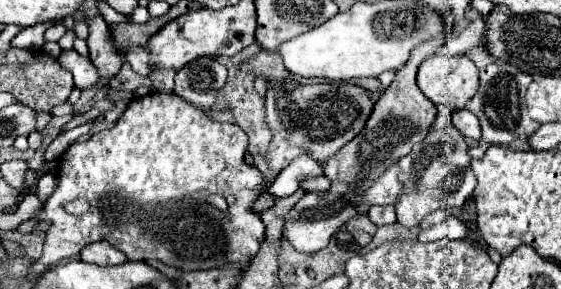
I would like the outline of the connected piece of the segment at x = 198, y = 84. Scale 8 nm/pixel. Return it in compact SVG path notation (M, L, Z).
M197 58L183 66L175 76L175 94L183 100L209 108L215 104L217 92L225 86L227 68L215 58Z

